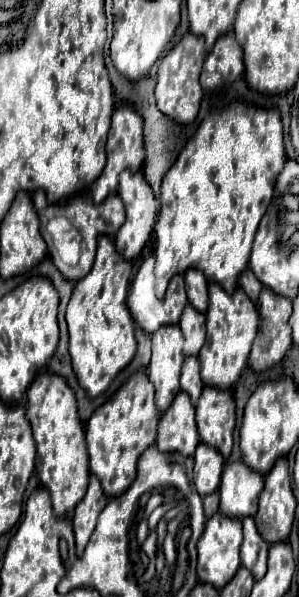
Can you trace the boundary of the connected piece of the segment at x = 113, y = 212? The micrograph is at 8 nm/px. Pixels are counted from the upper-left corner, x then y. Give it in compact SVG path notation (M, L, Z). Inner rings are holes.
M37 190L37 192L33 194L33 204L35 204L37 216L39 216L41 236L43 236L43 240L45 240L47 246L49 246L49 256L51 256L53 264L57 266L57 270L59 270L67 280L73 280L73 282L77 282L77 280L81 280L83 276L89 274L89 270L91 270L91 266L93 266L95 250L97 250L97 238L99 238L99 236L115 236L117 230L119 230L119 226L123 226L123 218L125 218L123 202L119 202L119 196L117 196L117 194L107 196L101 204L93 204L89 196L79 196L79 198L73 198L71 202L67 202L67 204L61 204L61 206L59 206L59 204L57 204L57 206L55 206L55 204L49 206L49 202L47 202L47 198L45 198L45 192L43 192L43 190ZM49 214L51 214L51 218L55 218L55 216L65 216L65 218L69 218L71 224L73 224L73 226L79 230L79 234L83 236L83 242L81 242L81 258L79 258L79 264L77 264L77 266L67 266L67 264L57 256L55 246L53 246L53 240L51 240L51 236L49 236L47 230L45 230L45 226L47 226L47 222L49 222Z

